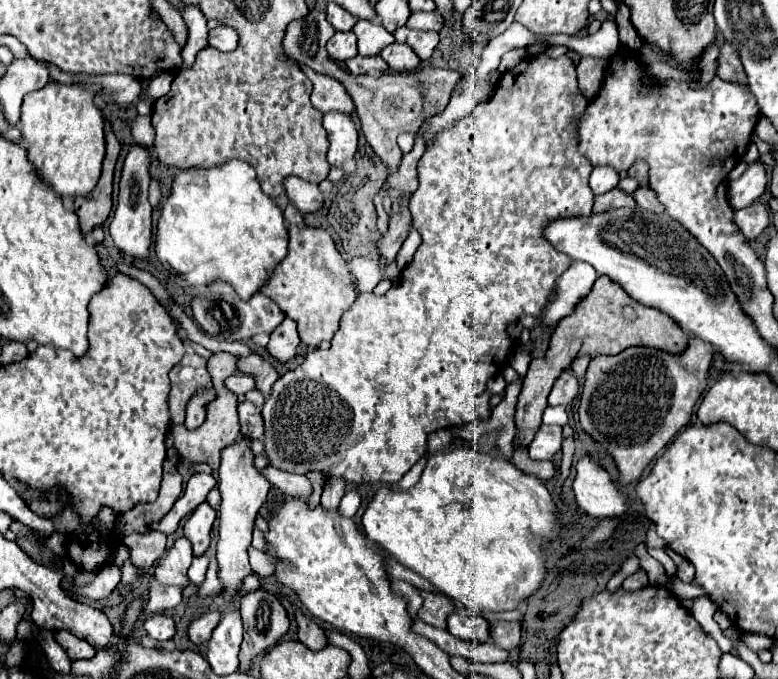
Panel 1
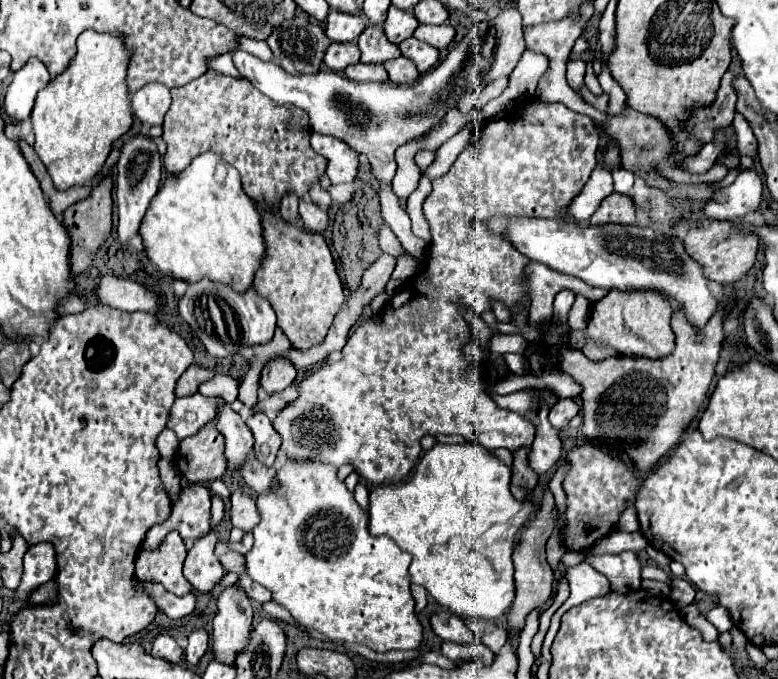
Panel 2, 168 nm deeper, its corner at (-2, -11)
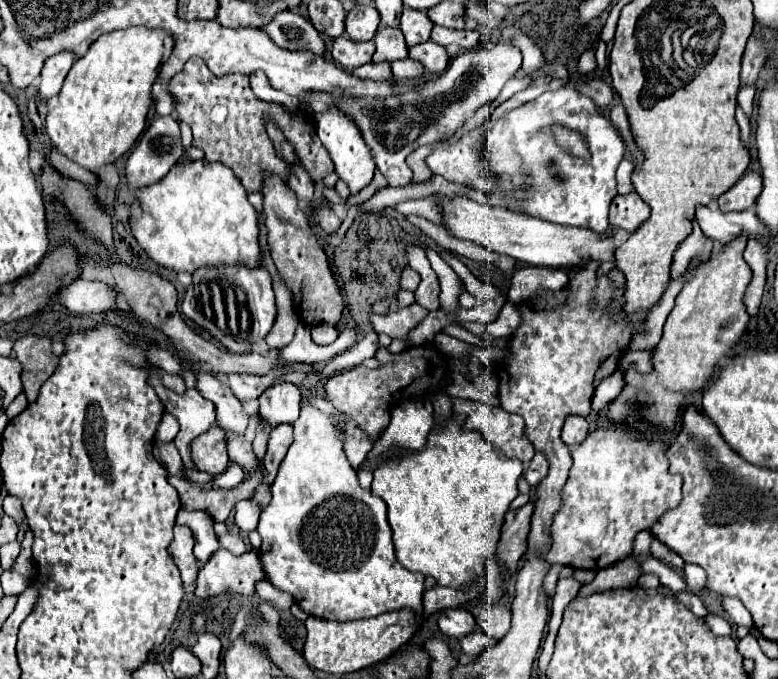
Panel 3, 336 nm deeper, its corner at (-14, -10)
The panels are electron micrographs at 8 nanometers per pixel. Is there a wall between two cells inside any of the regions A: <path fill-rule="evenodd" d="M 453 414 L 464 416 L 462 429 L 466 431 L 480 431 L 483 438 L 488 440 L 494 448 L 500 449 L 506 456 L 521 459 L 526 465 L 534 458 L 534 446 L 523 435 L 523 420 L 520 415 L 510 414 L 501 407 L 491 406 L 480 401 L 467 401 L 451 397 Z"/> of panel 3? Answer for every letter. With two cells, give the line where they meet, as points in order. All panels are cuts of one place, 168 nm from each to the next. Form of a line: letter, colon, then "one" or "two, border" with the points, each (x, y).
A: one

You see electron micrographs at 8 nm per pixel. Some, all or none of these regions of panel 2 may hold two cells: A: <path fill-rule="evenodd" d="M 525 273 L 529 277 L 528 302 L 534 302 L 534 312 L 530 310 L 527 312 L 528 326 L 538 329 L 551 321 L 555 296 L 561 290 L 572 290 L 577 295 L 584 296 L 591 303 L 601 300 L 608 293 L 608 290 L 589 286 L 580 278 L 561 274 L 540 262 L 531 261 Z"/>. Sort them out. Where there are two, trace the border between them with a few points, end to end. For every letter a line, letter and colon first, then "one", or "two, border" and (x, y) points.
A: one

